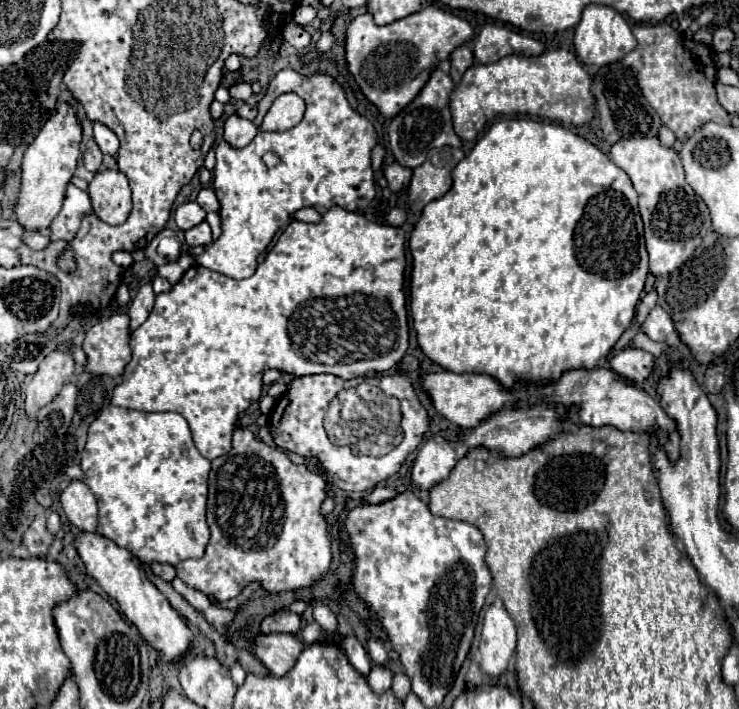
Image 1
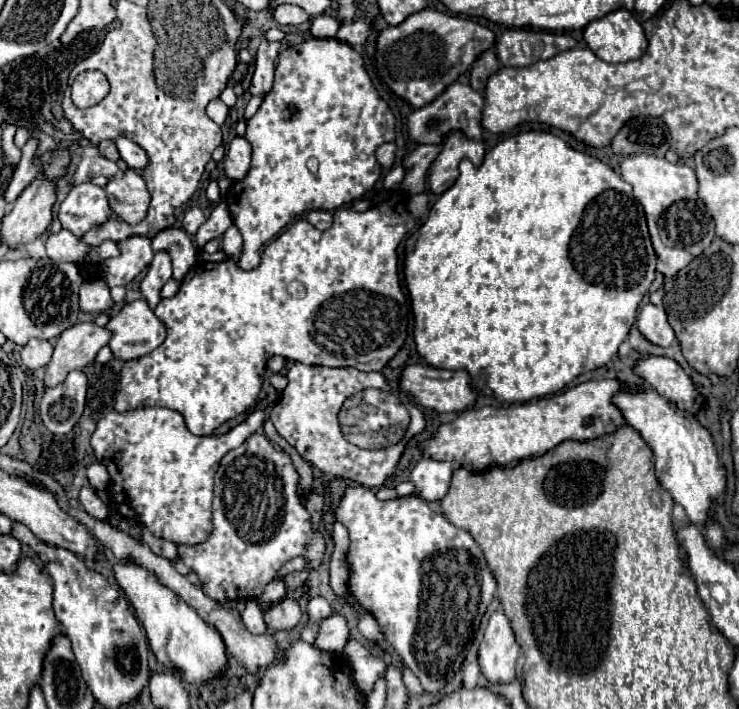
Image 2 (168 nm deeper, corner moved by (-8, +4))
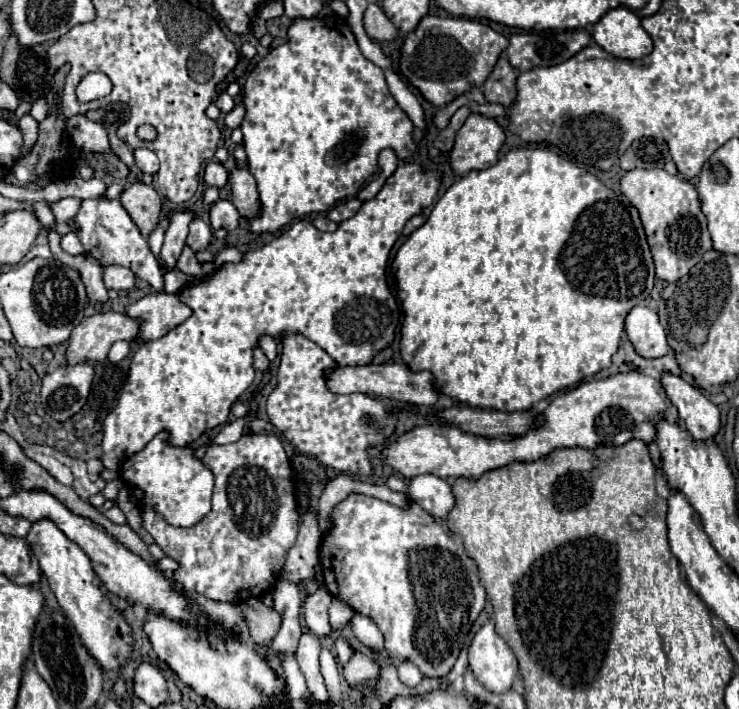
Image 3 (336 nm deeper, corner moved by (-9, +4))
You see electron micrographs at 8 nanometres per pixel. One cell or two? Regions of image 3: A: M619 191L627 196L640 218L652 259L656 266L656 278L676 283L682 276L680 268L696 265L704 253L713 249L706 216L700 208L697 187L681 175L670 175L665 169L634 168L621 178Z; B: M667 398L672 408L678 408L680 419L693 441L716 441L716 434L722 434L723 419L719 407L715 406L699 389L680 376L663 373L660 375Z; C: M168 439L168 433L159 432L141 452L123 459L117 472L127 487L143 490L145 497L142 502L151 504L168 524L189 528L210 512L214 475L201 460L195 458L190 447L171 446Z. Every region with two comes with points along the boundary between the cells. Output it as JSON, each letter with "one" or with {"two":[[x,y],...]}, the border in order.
{"A":"one","B":"one","C":"one"}

